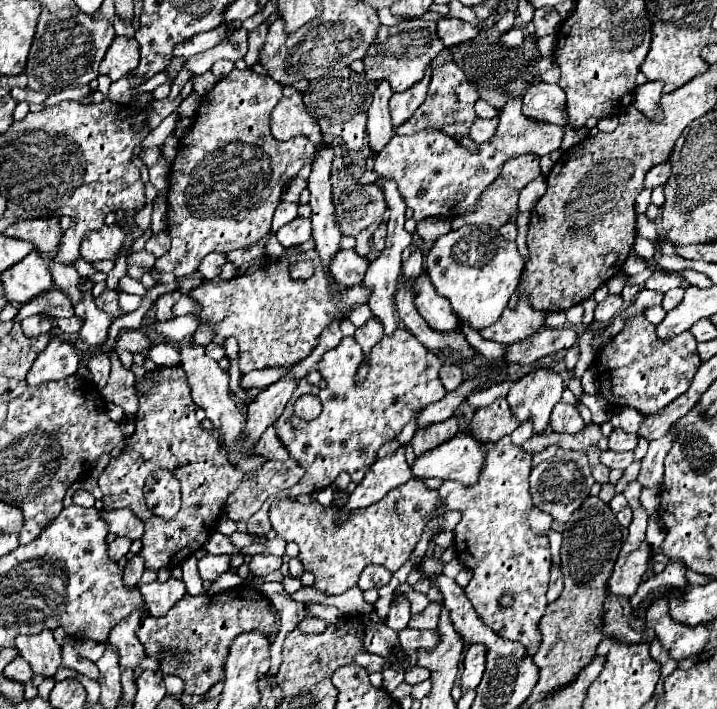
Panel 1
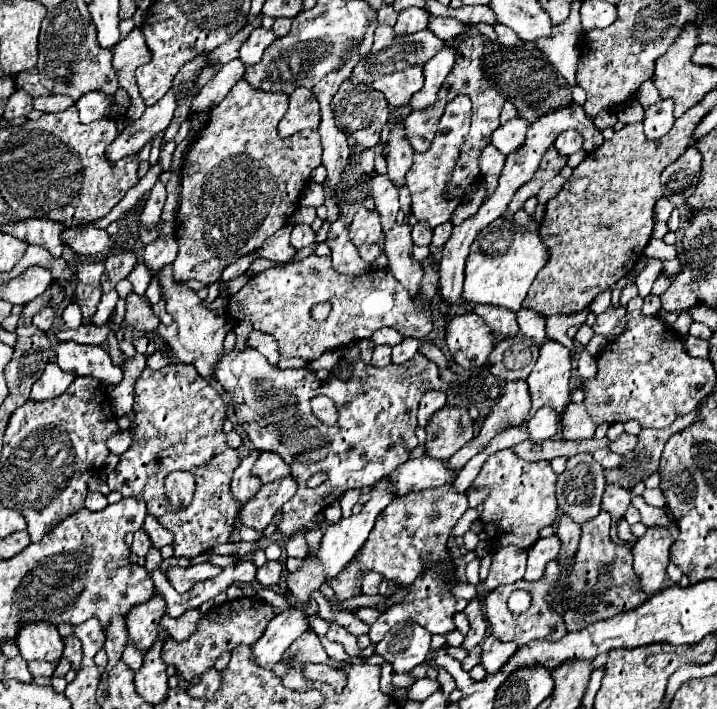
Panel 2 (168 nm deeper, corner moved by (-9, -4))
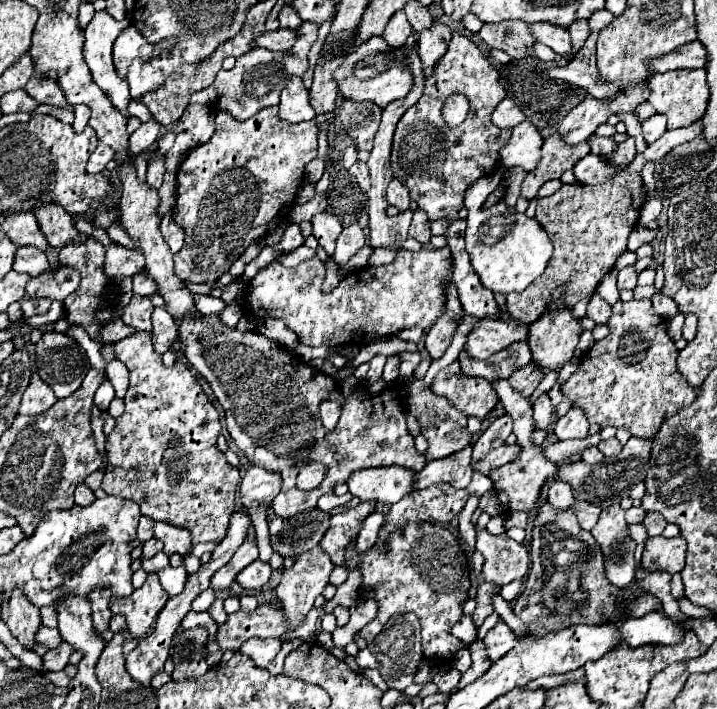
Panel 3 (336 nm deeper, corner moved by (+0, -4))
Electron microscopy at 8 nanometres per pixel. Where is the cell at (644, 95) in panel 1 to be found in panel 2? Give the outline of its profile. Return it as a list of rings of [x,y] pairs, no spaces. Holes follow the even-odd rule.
[[[671,98],[667,100],[659,100],[657,104],[651,104],[649,108],[645,108],[645,136],[649,140],[659,140],[663,138],[671,126],[675,122],[675,116],[673,116],[673,102]]]

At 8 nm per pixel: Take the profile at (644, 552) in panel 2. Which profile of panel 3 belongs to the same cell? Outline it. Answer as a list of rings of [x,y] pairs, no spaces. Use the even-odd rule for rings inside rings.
[[[656,536],[646,540],[646,550],[642,554],[642,566],[646,570],[666,570],[676,574],[686,564],[686,540],[682,536],[664,538]]]

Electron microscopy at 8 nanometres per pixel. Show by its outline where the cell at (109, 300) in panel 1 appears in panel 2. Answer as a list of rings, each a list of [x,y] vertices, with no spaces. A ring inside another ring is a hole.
[[[129,294],[125,298],[125,318],[123,318],[123,324],[119,328],[119,340],[123,336],[123,332],[127,328],[133,328],[133,330],[155,330],[159,326],[159,318],[153,314],[151,306],[147,306],[141,296],[137,294]]]

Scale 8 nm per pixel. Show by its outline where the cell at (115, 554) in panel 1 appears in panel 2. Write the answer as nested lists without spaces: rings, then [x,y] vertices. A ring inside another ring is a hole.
[[[143,530],[135,532],[135,538],[133,538],[133,544],[131,544],[131,552],[137,554],[137,556],[145,556],[151,548],[151,540],[147,538],[147,534]]]

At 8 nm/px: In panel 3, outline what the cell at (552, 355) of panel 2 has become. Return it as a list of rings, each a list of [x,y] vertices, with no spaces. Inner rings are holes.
[[[560,286],[558,290],[554,290],[554,300],[548,308],[548,312],[544,312],[534,324],[530,324],[530,350],[532,350],[532,362],[536,362],[538,366],[544,368],[544,372],[556,370],[560,366],[566,364],[566,360],[572,360],[574,356],[574,348],[578,344],[580,334],[584,332],[584,328],[580,326],[580,318],[576,318],[570,310],[570,306],[566,306],[562,302],[562,294],[566,294],[566,288]]]

